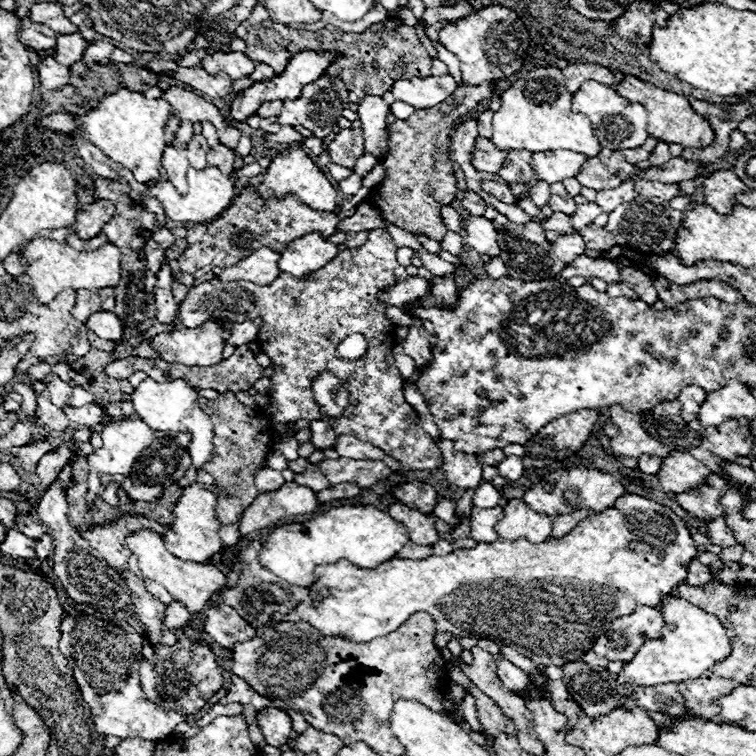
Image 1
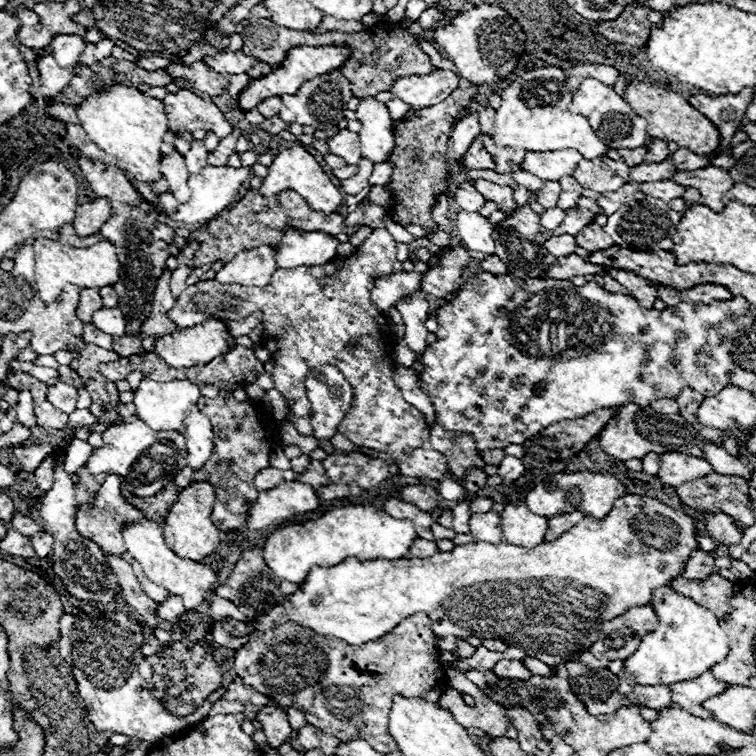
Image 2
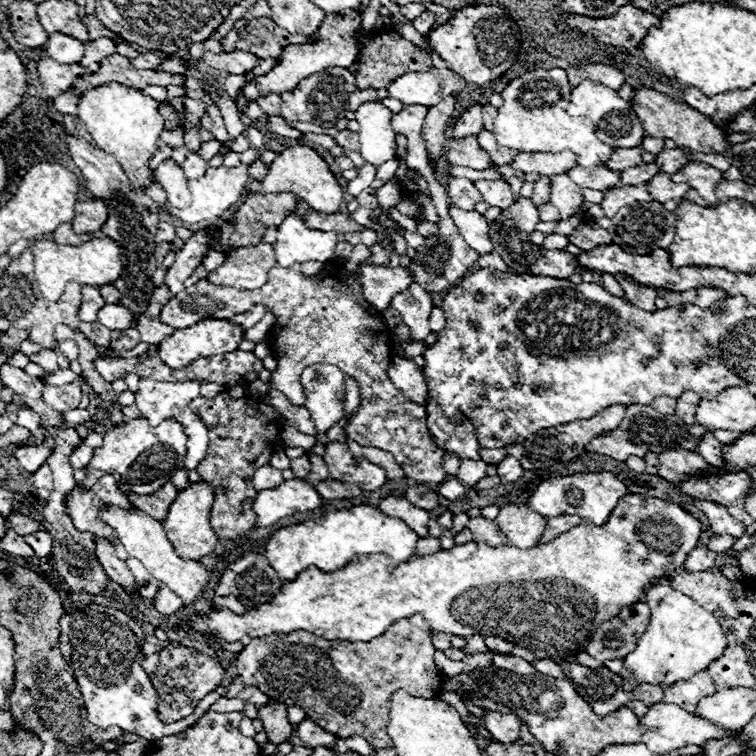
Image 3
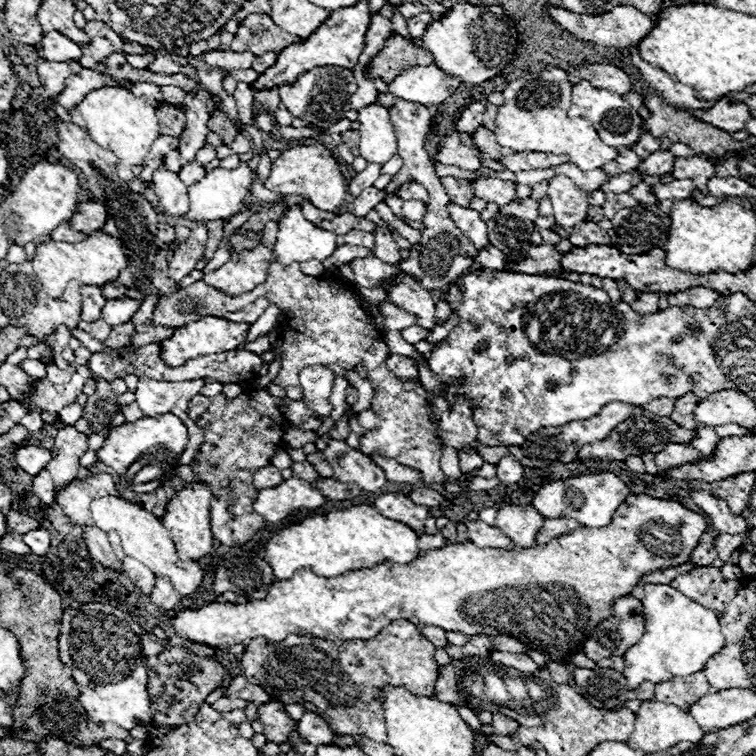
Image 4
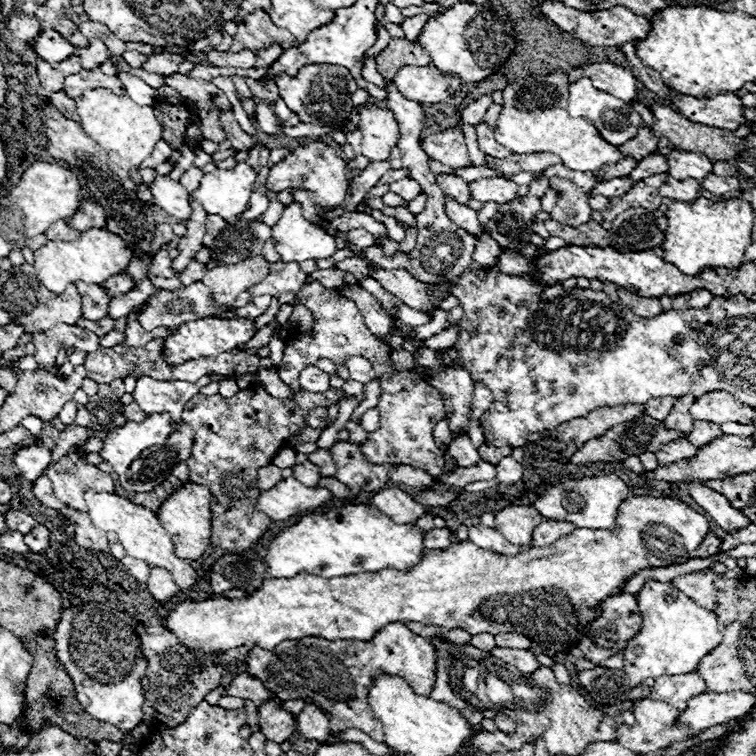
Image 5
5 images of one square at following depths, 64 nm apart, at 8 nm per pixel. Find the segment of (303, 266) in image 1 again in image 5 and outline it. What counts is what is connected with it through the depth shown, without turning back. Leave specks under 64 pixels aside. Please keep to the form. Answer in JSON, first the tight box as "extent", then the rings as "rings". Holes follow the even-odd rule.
{"extent":[272,202,336,262],"rings":[[[292,202],[284,208],[278,224],[272,228],[276,252],[282,262],[304,262],[328,258],[336,252],[334,236],[302,216],[302,206]]]}

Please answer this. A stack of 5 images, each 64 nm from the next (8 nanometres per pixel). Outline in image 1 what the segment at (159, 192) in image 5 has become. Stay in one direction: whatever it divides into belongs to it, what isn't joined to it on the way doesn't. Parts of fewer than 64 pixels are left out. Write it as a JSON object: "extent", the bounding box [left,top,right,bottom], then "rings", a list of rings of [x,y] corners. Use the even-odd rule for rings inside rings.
{"extent":[160,138,190,194],"rings":[[[174,138],[172,144],[164,148],[160,162],[168,174],[168,180],[176,186],[178,192],[184,194],[188,190],[188,182],[186,182],[186,170],[190,168],[188,150],[184,146],[180,146],[180,142]]]}

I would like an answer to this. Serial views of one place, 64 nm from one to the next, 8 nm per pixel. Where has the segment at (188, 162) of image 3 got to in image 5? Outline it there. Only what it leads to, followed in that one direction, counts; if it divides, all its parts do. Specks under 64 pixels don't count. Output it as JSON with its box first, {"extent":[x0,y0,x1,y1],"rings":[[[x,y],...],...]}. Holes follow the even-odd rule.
{"extent":[180,166,204,192],"rings":[[[190,166],[182,176],[180,176],[180,184],[188,190],[188,192],[192,192],[198,184],[200,184],[200,178],[202,178],[204,174],[202,174],[202,170],[200,168],[196,168],[196,166]]]}

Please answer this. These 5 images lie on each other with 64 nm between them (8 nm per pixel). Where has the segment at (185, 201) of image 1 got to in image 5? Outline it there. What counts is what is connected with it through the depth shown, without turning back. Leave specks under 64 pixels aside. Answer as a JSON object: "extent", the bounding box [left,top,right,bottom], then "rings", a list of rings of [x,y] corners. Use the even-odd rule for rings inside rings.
{"extent":[190,162,256,222],"rings":[[[238,162],[232,170],[216,168],[214,172],[204,174],[200,186],[190,192],[190,198],[198,200],[208,214],[234,222],[234,218],[248,208],[254,180],[256,172],[246,162]]]}

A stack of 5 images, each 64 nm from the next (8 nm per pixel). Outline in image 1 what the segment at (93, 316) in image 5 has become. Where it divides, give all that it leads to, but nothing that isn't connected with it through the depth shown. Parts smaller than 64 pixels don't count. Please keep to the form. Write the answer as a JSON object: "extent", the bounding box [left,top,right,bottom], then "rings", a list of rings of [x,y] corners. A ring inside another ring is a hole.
{"extent":[70,290,102,322],"rings":[[[76,290],[76,304],[74,308],[70,310],[70,314],[80,320],[80,322],[86,322],[88,316],[92,312],[98,312],[102,308],[102,302],[100,302],[100,296],[94,292],[94,290]]]}

